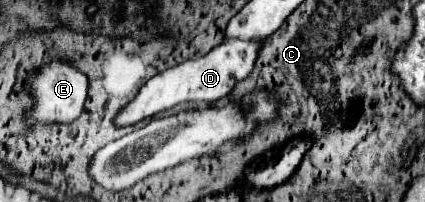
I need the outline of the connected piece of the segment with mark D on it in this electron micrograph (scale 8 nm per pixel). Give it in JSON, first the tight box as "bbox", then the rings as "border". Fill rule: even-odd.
{"bbox":[114,39,260,127],"border":[[[228,39],[226,43],[214,47],[208,55],[204,55],[196,61],[186,61],[186,63],[180,63],[168,71],[154,75],[138,91],[138,95],[130,103],[126,103],[126,107],[122,107],[122,111],[118,111],[118,115],[114,117],[114,125],[116,127],[134,125],[142,119],[150,119],[150,117],[158,115],[160,111],[166,111],[178,103],[184,103],[184,101],[196,101],[196,103],[202,103],[202,101],[210,103],[212,101],[214,103],[222,97],[226,97],[232,91],[232,87],[252,71],[258,49],[260,49],[258,41]]]}

